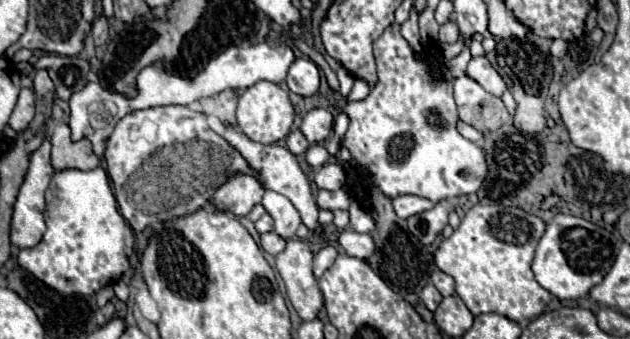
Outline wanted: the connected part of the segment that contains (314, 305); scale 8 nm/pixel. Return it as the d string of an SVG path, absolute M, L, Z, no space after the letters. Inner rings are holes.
M287 240L287 248L275 256L275 266L285 282L291 306L301 320L313 320L323 308L323 294L311 272L313 252L305 240Z

